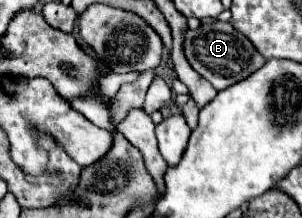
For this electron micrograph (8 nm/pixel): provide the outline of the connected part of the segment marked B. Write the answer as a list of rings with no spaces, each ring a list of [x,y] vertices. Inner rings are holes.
[[[214,21],[214,23],[202,23],[196,31],[186,29],[184,33],[184,55],[192,69],[208,79],[214,89],[222,91],[246,77],[250,77],[254,71],[258,71],[266,59],[256,51],[256,47],[246,39],[242,33],[238,33],[230,23]]]

